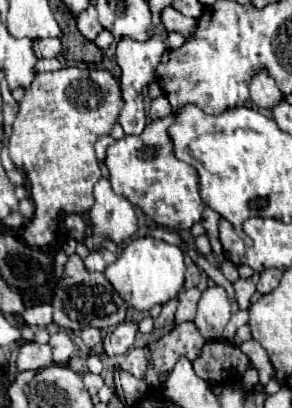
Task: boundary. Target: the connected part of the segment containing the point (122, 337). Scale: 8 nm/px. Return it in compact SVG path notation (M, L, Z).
M136 323L118 325L110 335L110 353L112 355L128 353L128 349L134 345L136 333L138 333L138 325Z

